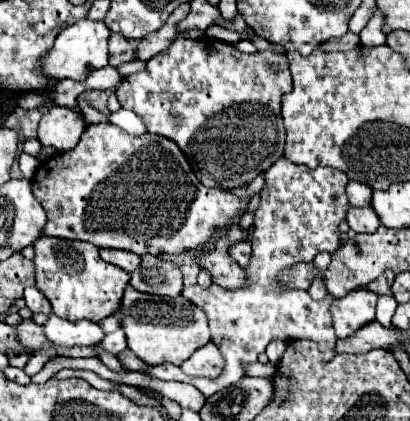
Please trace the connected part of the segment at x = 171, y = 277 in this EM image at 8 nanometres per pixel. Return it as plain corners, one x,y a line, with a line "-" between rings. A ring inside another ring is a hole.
145,254
141,256
141,266
131,274
131,286
145,294
155,296
179,296
183,290
181,270
163,258

